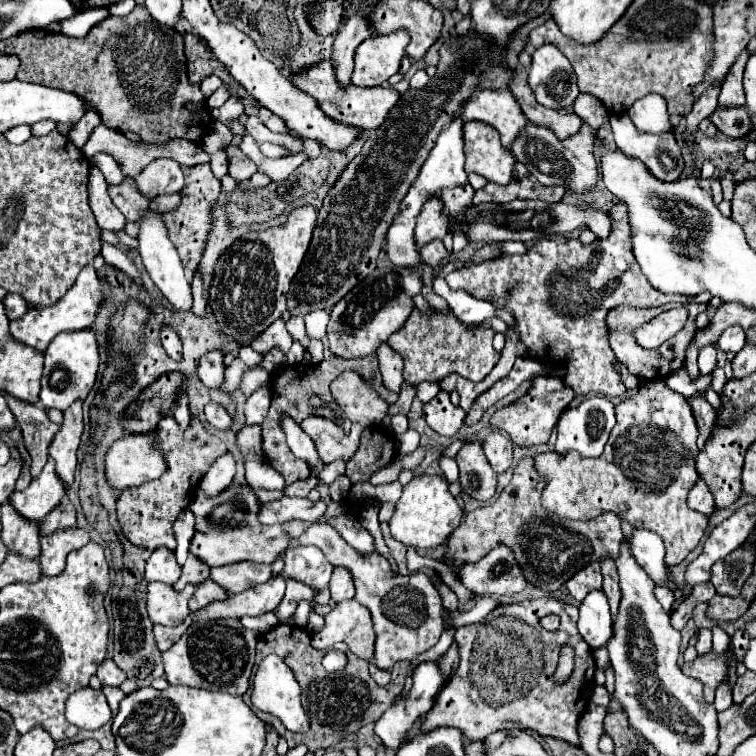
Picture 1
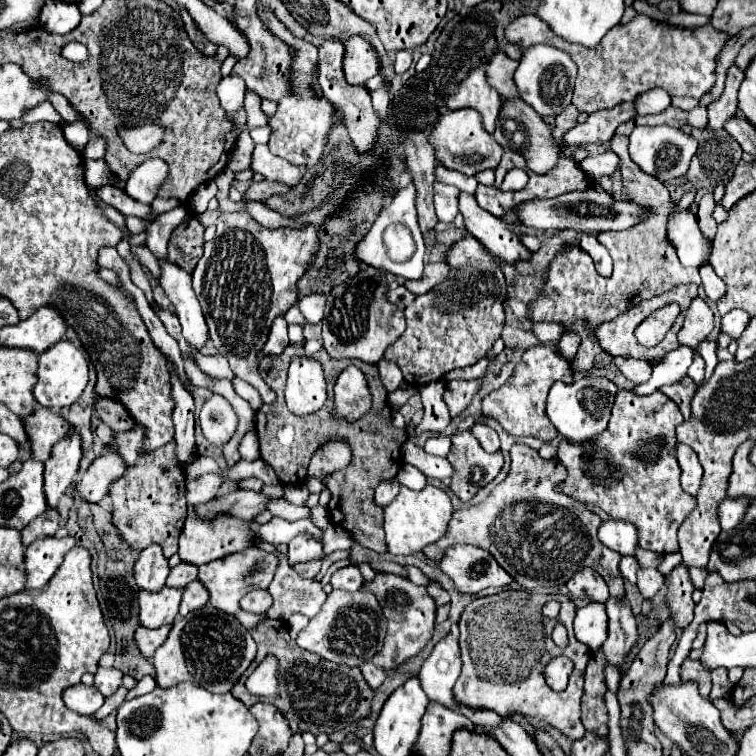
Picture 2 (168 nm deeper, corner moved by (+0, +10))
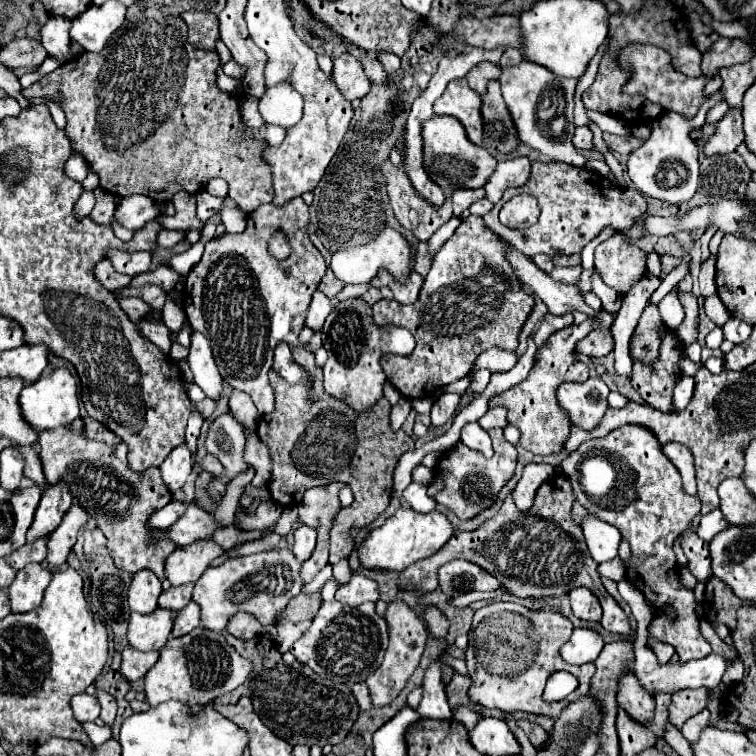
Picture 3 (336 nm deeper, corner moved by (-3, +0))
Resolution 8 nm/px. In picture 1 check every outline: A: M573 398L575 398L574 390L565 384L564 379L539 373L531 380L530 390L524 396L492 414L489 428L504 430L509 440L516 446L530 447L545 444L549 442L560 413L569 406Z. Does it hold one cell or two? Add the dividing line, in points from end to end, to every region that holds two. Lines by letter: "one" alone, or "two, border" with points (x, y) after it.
A: one

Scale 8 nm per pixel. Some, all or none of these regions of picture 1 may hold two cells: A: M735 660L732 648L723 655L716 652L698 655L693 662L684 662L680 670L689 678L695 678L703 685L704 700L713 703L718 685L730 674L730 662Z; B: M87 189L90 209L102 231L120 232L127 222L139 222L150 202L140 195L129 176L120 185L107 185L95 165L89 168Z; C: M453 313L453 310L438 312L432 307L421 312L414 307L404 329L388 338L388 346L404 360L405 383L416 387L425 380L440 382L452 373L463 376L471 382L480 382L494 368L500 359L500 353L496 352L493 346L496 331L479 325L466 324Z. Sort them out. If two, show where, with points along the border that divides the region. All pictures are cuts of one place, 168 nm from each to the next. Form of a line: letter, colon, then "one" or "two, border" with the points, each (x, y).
A: one
B: two, border (108, 185), (106, 189), (109, 198), (127, 221)
C: one

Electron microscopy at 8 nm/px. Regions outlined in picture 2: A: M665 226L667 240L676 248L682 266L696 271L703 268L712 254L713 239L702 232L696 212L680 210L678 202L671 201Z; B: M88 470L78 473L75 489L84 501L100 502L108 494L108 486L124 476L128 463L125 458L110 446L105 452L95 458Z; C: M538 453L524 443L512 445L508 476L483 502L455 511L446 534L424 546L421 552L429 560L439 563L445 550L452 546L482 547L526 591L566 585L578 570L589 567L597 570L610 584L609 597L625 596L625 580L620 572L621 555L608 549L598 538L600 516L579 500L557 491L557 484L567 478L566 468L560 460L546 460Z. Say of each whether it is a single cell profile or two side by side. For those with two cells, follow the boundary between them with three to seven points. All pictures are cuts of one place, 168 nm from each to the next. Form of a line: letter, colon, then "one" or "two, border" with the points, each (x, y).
A: one
B: one
C: one

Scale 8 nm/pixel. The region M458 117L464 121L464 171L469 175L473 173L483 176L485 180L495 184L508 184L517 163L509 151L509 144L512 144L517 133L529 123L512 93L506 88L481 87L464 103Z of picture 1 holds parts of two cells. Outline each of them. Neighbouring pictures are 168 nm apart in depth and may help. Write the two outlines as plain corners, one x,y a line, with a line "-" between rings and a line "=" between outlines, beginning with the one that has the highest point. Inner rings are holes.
481,87
464,103
458,117
464,122
480,121
494,127
504,148
509,148
517,133
529,123
517,100
506,88
=
480,121
463,125
464,171
483,176
485,180
505,185
512,180
517,161
509,148
500,143
499,132

